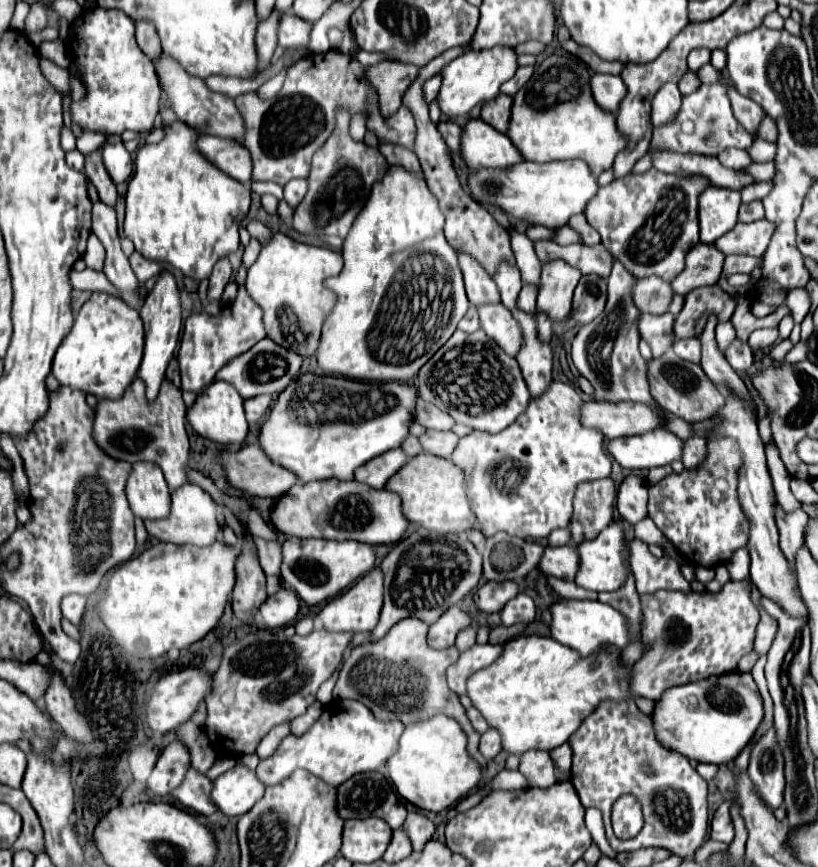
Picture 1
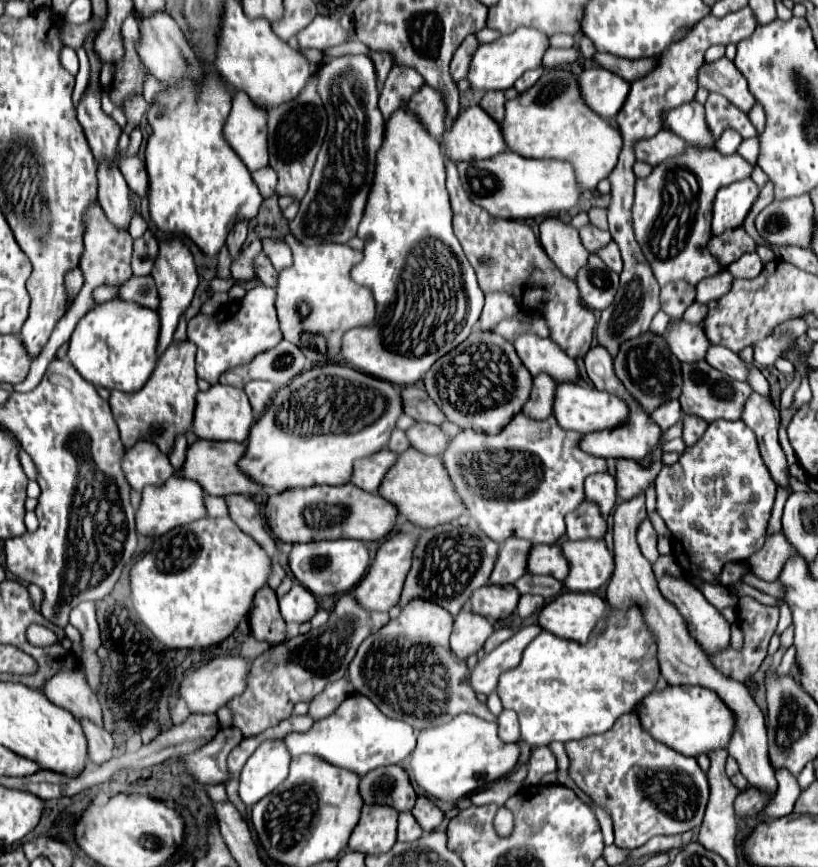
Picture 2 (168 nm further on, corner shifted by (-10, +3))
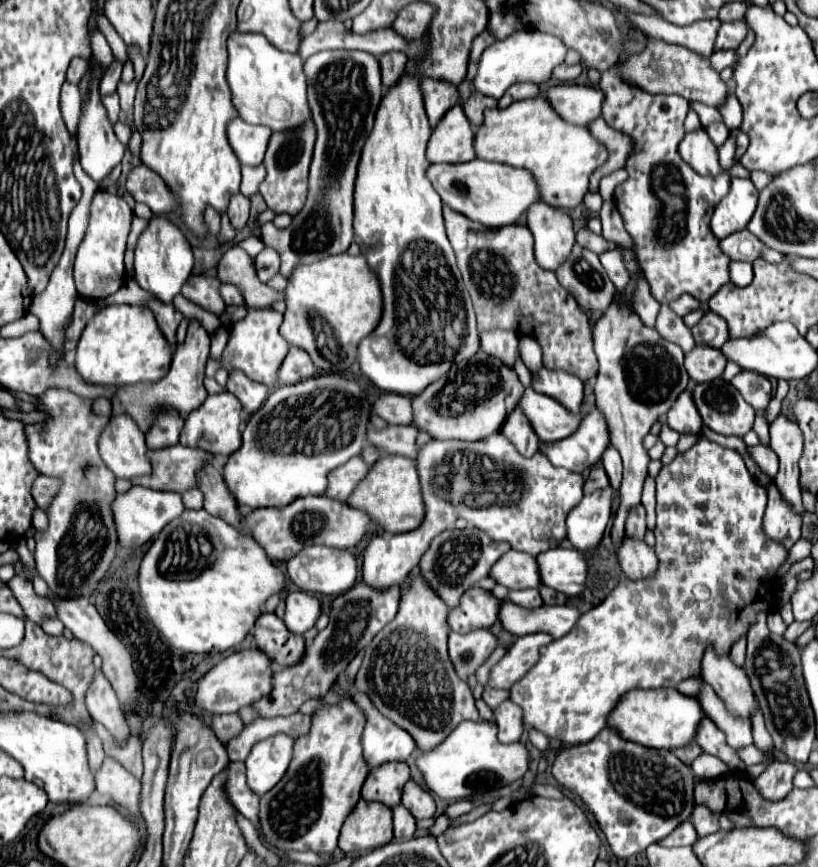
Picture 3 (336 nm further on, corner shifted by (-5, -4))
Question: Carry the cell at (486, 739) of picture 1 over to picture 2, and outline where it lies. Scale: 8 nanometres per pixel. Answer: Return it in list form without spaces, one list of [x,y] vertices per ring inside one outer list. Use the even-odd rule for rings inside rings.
[[[504,709],[498,717],[498,737],[506,743],[516,743],[520,741],[520,725],[518,725],[518,715],[514,711]]]

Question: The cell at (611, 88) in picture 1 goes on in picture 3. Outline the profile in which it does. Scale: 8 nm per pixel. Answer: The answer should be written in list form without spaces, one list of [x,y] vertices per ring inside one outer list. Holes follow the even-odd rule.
[[[557,84],[551,86],[545,94],[553,102],[557,114],[567,122],[589,126],[601,116],[601,106],[605,94],[601,88],[579,86],[579,84]]]

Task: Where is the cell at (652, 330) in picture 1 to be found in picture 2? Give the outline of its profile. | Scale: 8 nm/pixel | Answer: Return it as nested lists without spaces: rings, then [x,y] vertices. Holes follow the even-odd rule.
[[[680,319],[668,327],[666,339],[670,343],[672,353],[684,363],[704,361],[706,351],[710,347],[710,341],[706,339],[706,335],[702,335],[702,327],[690,325],[684,319]]]

